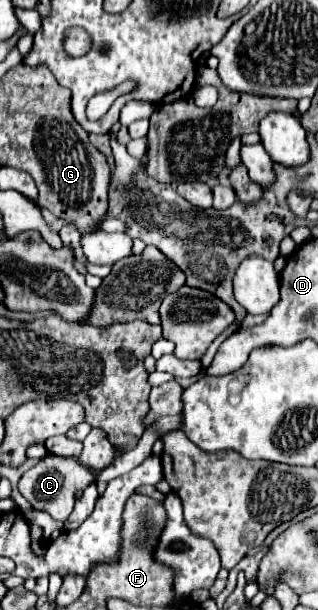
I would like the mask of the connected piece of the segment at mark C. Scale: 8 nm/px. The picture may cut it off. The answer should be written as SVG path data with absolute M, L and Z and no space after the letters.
M47 454L43 456L31 470L27 470L19 480L19 492L27 498L27 502L39 510L47 510L55 520L65 522L73 510L75 504L75 492L83 490L89 482L93 482L95 476L91 468L83 466L77 458L71 456L57 456Z

